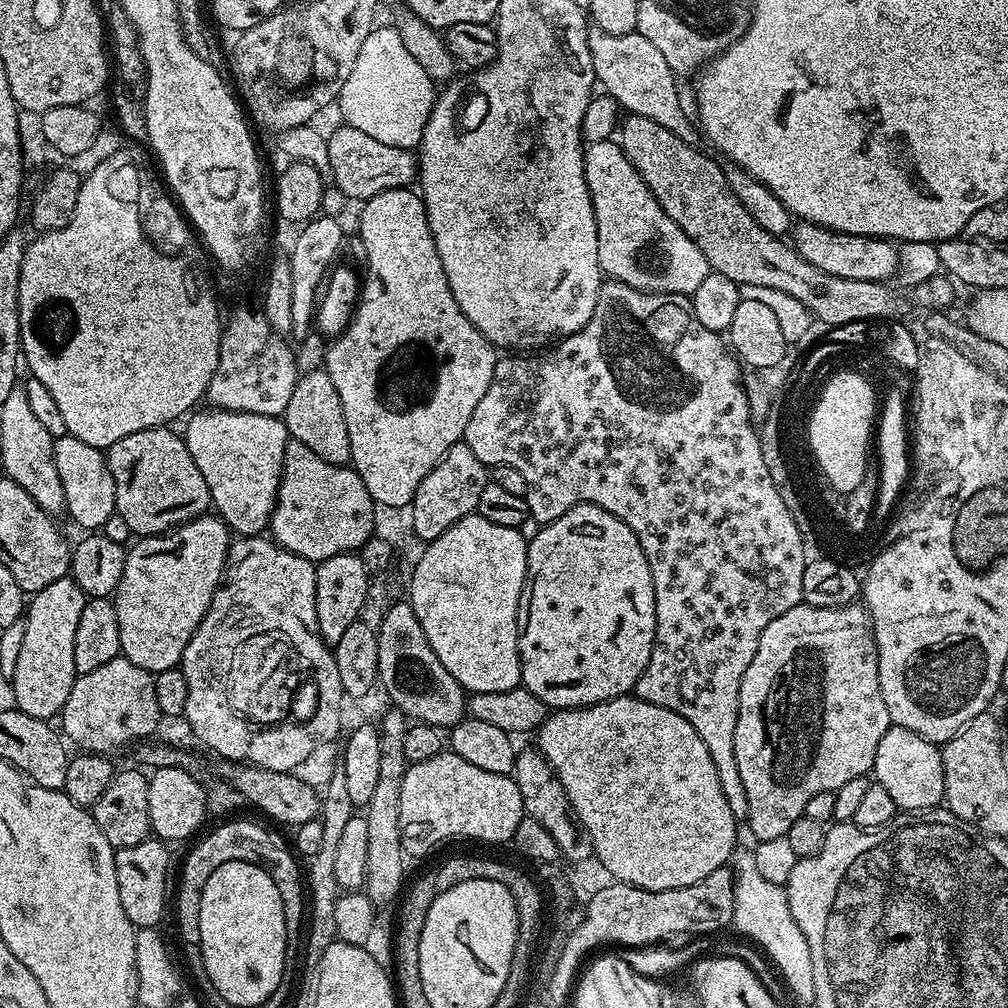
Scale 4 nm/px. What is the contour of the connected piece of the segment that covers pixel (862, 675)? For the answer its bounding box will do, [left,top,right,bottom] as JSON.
[734,602,892,841]

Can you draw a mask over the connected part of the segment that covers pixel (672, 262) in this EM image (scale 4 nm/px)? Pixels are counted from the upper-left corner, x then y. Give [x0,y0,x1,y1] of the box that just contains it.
[584,139,710,297]

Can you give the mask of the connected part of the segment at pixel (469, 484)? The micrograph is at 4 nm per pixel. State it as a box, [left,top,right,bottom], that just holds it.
[411,442,489,542]

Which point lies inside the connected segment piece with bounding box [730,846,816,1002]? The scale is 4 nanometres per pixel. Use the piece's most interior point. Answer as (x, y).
(762, 912)

